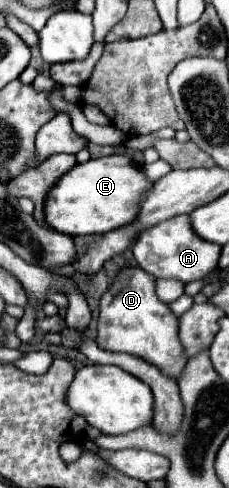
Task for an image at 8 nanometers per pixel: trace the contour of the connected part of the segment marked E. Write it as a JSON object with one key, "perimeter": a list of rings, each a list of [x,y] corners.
{"perimeter":[[[127,154],[103,156],[87,160],[69,170],[51,190],[45,202],[45,220],[57,232],[69,236],[105,234],[119,226],[129,226],[139,216],[143,194],[153,186],[143,168],[139,168]]]}

